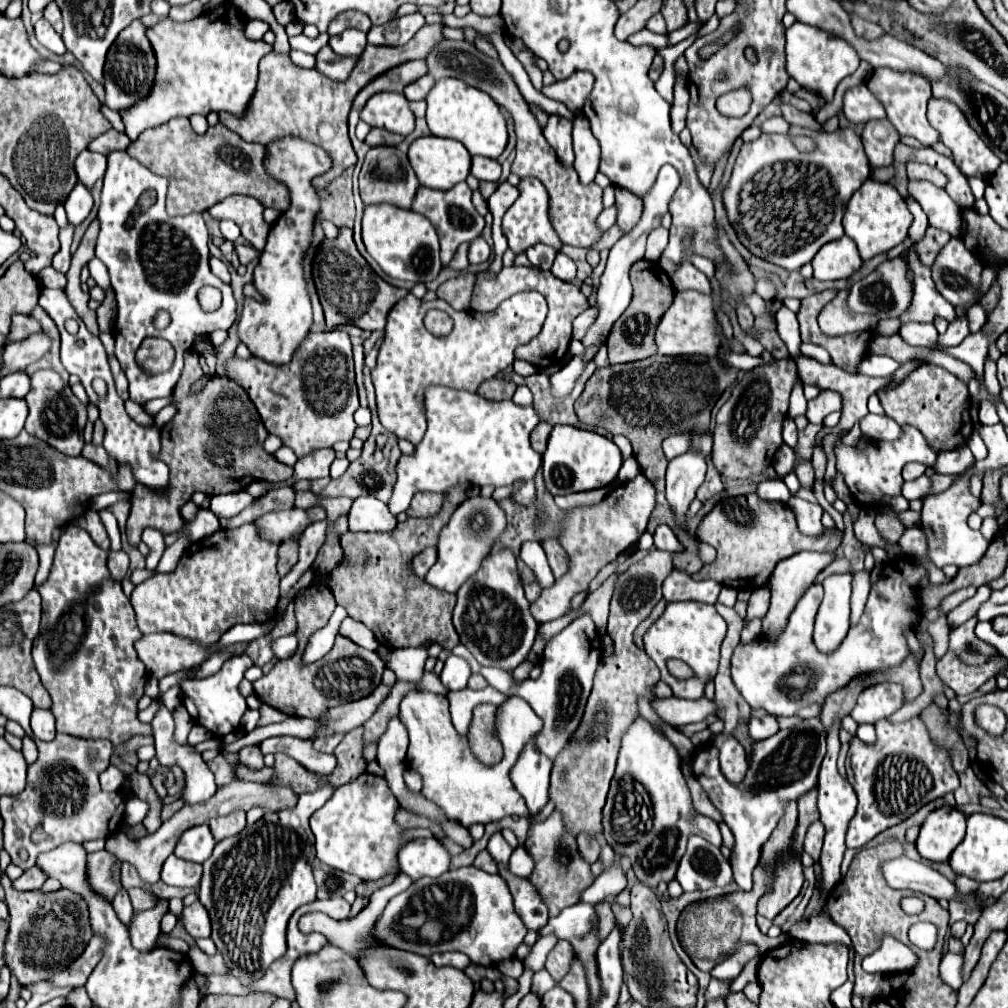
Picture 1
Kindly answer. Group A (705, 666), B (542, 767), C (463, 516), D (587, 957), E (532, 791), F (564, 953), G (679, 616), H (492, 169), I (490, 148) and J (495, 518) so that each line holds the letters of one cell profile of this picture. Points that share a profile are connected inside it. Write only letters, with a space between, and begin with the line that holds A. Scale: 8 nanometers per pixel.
A G
B E
C J
D
F
H
I

